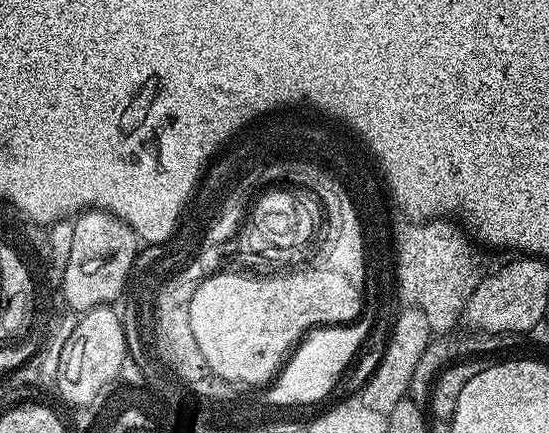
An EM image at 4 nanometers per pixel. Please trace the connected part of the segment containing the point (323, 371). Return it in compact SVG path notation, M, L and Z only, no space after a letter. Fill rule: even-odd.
M370 315L359 316L358 320L345 325L332 325L310 330L296 348L291 352L288 360L283 364L279 377L277 398L287 405L295 400L309 401L312 407L317 406L328 393L334 389L334 384L342 377L342 372L350 365L354 352L362 345L362 340L370 333L374 321Z

